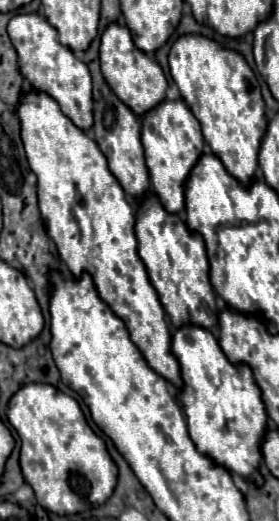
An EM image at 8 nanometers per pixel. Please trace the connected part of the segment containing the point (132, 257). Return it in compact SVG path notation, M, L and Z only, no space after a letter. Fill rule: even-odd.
M43 92L23 96L17 106L17 116L21 120L21 138L29 166L37 174L39 210L47 234L57 246L59 258L75 278L81 278L83 272L93 278L99 298L125 322L131 340L149 366L181 390L177 358L173 358L169 350L171 330L165 320L165 310L149 282L149 274L145 274L145 264L137 258L137 238L133 234L135 208L127 202L103 152L61 112L59 104Z

